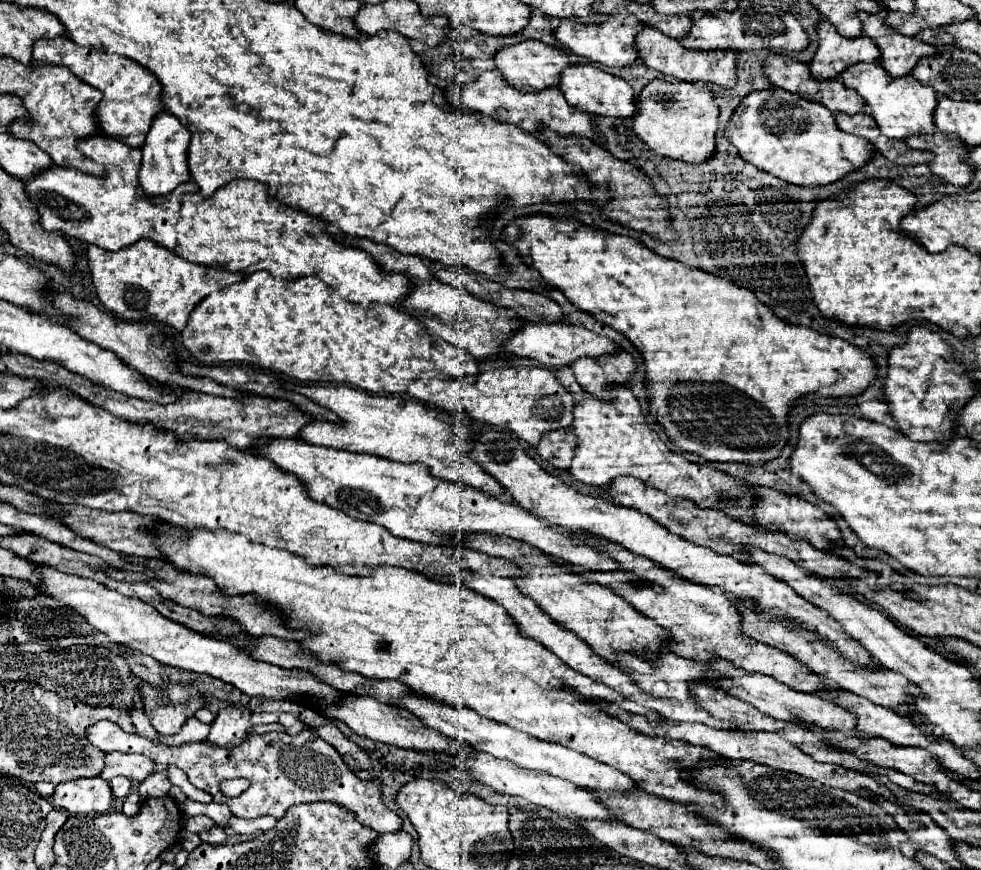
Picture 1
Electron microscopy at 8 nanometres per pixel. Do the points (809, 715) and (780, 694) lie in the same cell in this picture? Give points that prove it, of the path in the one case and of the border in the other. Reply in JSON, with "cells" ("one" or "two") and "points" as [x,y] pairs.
{"cells":"one","points":[[796,703]]}

